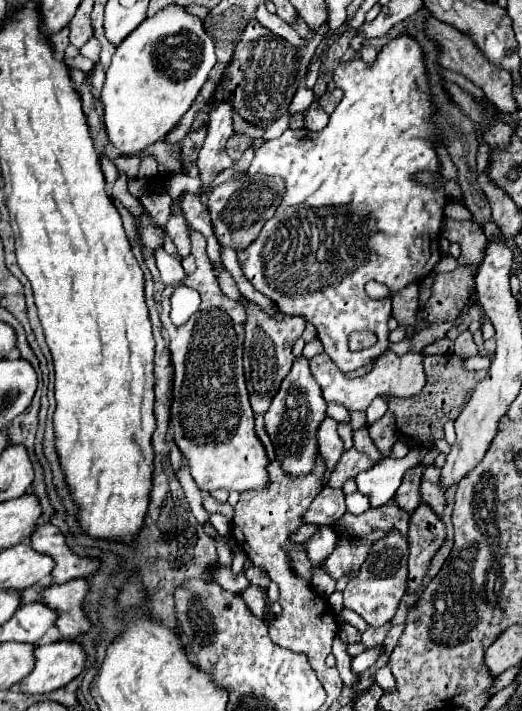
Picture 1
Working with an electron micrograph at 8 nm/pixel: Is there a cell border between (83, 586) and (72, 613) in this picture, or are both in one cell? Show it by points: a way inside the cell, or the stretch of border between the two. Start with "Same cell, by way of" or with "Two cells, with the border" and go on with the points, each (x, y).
Same cell, by way of (73, 600)

